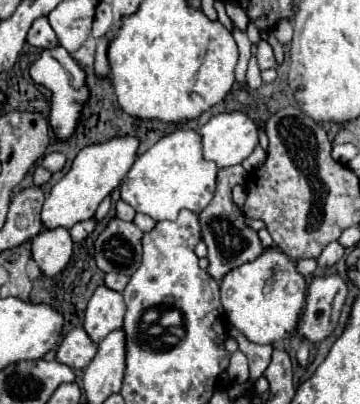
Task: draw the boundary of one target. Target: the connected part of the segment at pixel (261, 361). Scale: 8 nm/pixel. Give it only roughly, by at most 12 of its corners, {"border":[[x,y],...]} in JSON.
{"border":[[228,327],[240,351],[250,361],[250,383],[262,377],[272,361],[272,345],[250,343],[240,331]]}

